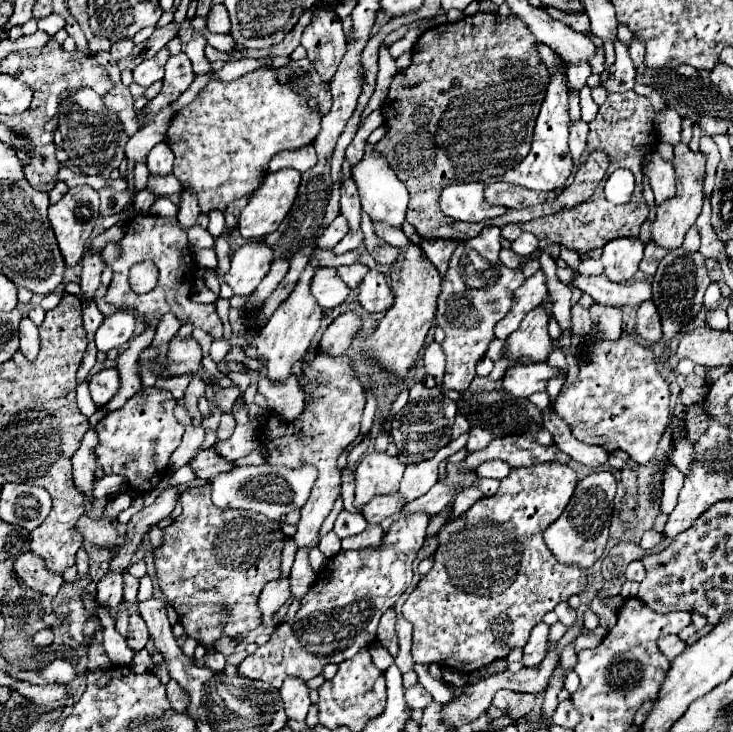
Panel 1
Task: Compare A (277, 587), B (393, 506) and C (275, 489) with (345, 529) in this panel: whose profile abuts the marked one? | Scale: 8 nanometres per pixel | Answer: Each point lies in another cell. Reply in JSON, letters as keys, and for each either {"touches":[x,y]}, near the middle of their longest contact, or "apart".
{"A":"apart","B":{"touches":[364,517]},"C":"apart"}

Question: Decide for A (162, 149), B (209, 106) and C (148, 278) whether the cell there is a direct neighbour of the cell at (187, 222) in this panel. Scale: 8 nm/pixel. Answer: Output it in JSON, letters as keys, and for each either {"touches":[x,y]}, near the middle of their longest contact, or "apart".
{"A":"apart","B":{"touches":[196,198]},"C":"apart"}

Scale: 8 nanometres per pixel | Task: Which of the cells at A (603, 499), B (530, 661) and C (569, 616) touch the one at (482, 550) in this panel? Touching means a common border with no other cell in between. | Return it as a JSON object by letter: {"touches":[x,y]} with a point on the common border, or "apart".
{"A":{"touches":[549,526]},"B":{"touches":[530,632]},"C":{"touches":[558,603]}}

